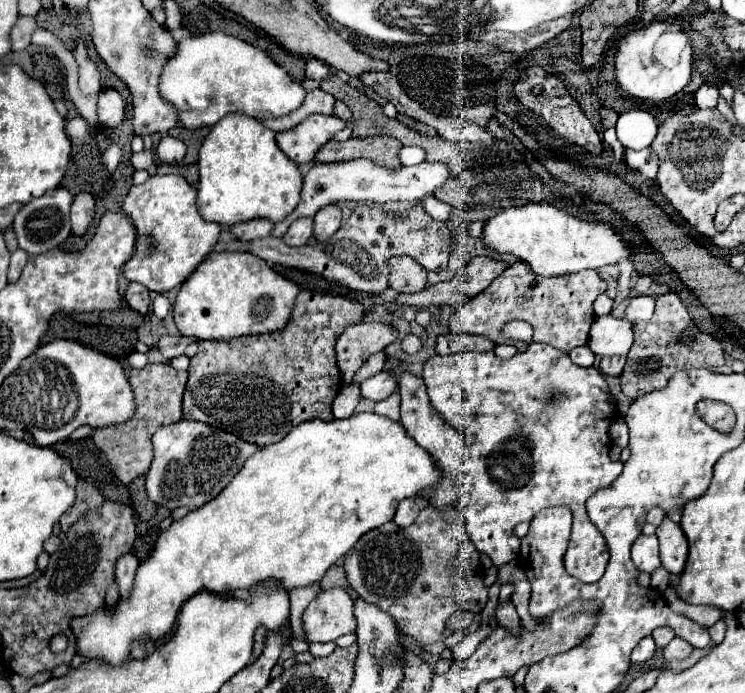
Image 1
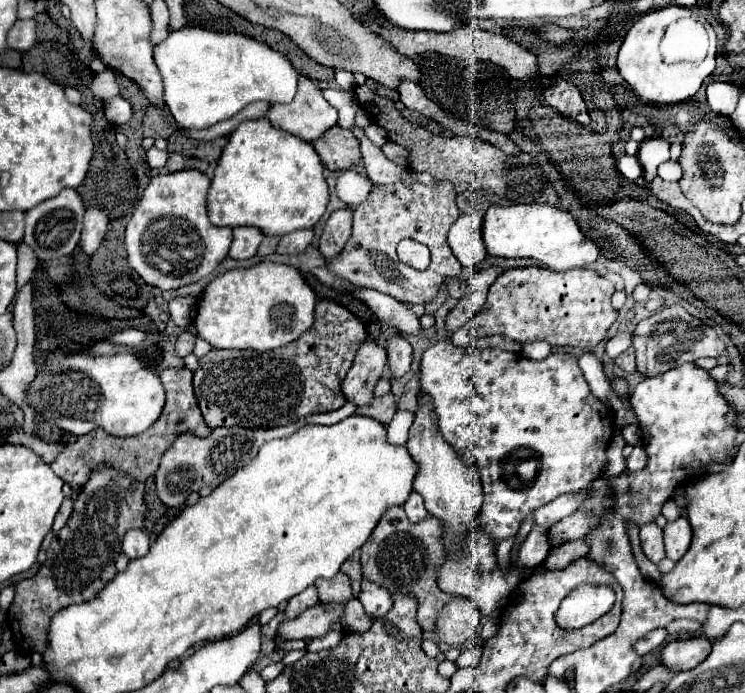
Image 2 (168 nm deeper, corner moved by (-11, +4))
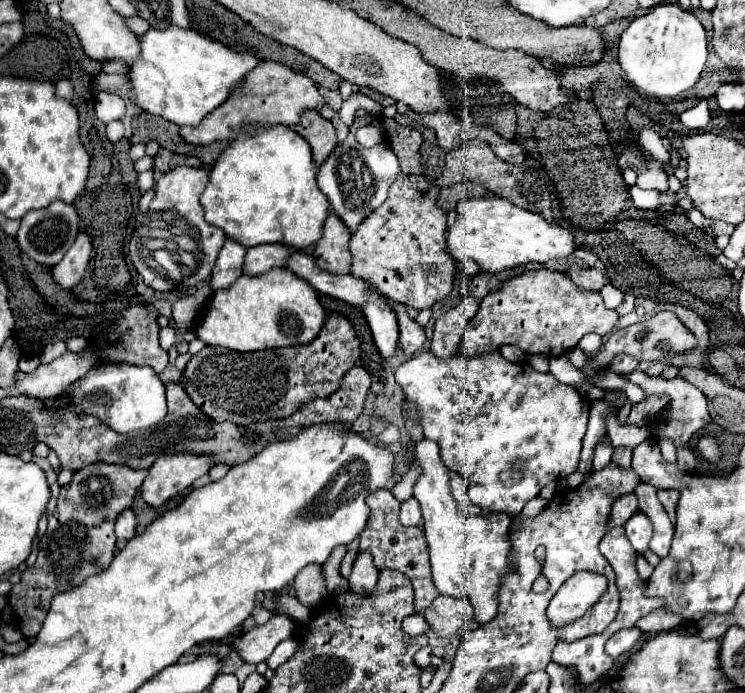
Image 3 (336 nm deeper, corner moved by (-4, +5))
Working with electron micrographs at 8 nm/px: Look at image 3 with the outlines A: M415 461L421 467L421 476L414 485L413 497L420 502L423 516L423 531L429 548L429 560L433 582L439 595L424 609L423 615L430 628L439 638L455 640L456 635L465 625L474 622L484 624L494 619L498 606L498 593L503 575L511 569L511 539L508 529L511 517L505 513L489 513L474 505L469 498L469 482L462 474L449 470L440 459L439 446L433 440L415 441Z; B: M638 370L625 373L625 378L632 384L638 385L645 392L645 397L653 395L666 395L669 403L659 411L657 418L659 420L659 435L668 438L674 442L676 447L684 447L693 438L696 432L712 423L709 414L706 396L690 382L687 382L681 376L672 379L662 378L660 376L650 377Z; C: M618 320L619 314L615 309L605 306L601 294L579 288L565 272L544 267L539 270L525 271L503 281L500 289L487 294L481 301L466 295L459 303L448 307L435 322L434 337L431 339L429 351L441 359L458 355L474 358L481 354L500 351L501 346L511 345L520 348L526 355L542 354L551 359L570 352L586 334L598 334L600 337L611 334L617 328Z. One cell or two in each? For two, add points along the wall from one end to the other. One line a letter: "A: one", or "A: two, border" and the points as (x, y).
A: two, border (439, 595), (452, 595), (465, 599), (473, 609), (473, 621)
B: one
C: two, border (480, 301), (475, 314), (464, 327), (464, 334), (460, 340), (460, 354)

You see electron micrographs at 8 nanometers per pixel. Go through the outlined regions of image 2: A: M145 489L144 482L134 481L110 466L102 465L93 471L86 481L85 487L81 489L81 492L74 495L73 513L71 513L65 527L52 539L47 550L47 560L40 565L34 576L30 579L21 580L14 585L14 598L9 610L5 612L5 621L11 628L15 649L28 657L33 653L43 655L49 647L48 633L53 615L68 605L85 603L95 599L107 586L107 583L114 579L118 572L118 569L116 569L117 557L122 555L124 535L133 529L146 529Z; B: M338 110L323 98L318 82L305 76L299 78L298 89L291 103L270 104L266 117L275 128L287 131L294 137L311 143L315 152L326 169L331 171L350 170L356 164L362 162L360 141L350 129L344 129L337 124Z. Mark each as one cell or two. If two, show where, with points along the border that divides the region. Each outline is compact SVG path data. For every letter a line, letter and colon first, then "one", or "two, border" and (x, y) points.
A: one
B: two, border (337, 125), (335, 124), (311, 143)

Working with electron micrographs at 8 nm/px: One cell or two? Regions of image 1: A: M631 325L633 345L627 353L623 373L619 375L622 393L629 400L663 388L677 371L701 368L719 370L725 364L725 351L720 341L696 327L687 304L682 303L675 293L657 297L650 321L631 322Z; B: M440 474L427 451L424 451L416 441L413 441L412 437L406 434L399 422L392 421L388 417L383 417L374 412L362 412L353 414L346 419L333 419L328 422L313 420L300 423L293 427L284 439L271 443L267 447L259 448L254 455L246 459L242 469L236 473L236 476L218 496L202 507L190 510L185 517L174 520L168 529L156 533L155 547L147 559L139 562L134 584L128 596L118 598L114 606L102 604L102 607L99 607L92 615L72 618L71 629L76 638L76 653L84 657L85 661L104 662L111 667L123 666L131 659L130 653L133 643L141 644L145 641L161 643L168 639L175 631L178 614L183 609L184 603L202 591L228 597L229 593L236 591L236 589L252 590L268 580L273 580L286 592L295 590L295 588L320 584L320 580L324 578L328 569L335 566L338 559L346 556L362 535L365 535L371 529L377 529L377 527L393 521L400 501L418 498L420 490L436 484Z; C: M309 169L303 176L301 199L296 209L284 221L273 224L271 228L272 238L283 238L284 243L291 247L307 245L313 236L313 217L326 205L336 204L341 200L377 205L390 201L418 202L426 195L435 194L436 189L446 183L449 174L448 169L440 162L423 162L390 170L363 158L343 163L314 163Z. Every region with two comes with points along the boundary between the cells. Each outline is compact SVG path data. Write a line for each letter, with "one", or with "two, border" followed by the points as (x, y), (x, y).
A: one
B: one
C: two, border (312, 218), (309, 216), (297, 218), (285, 231), (283, 237)

